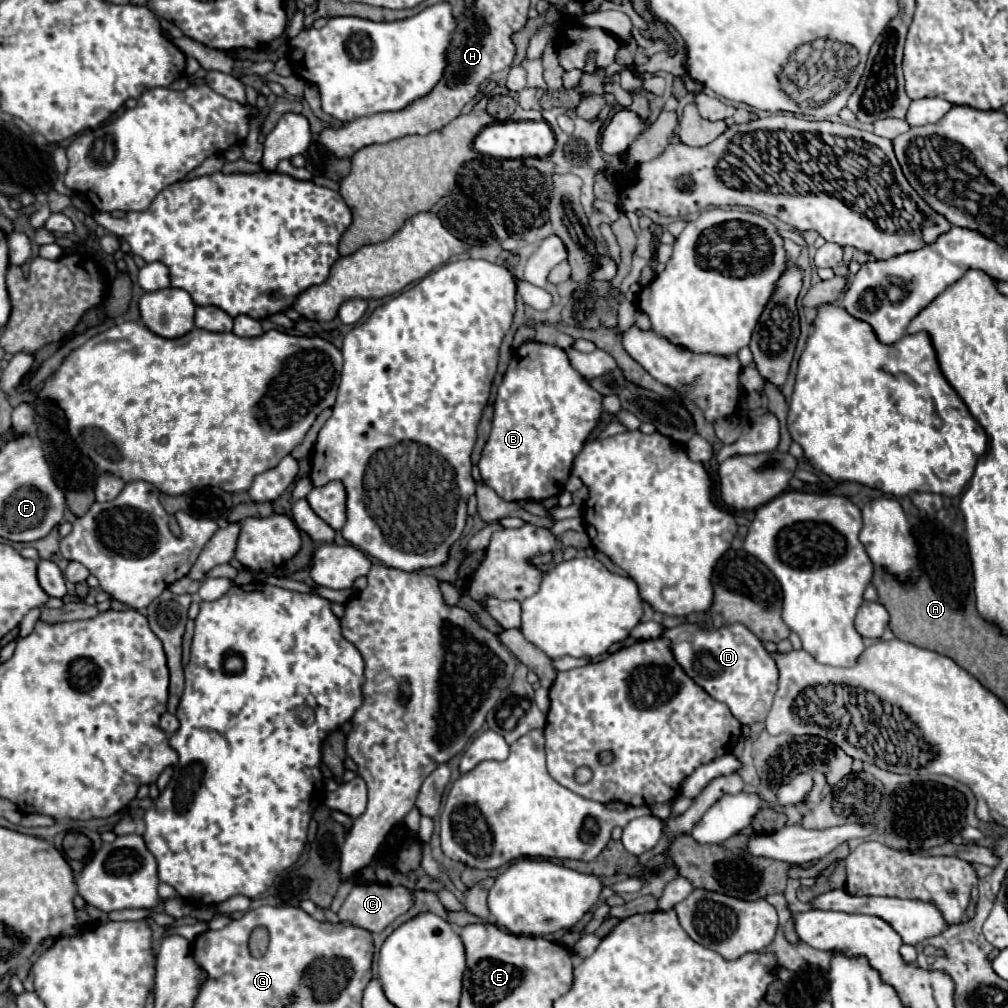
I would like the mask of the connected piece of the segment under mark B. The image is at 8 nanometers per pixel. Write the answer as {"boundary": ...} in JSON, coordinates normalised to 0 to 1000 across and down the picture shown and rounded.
{"boundary":[[[523,338],[519,340],[499,372],[491,396],[489,426],[485,438],[479,443],[475,455],[475,467],[481,481],[485,481],[499,497],[539,497],[553,493],[566,469],[570,453],[576,449],[582,434],[592,424],[594,412],[598,408],[598,392],[592,390],[564,360],[563,350],[557,344]]]}

